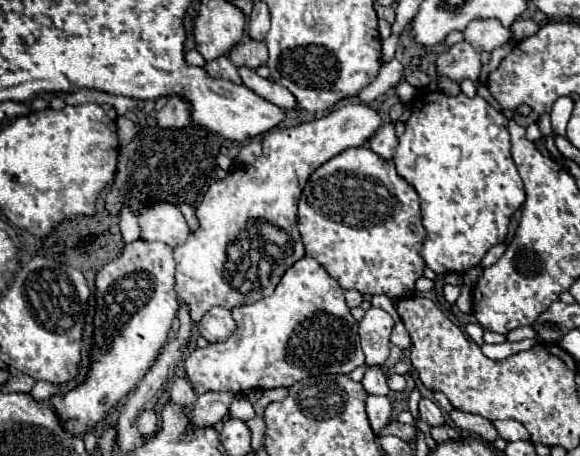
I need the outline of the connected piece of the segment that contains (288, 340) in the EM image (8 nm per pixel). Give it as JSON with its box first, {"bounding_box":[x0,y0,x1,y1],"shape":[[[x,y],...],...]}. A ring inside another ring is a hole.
{"bounding_box":[185,258,363,394],"shape":[[[315,258],[297,260],[275,292],[259,302],[231,310],[237,330],[221,344],[195,348],[185,360],[185,374],[195,394],[289,388],[309,376],[351,374],[363,366],[357,320],[343,298],[343,288]]]}

